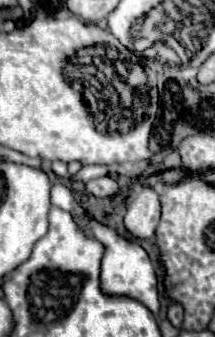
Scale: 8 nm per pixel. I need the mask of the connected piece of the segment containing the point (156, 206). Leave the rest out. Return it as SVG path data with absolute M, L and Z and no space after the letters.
M138 189L128 201L124 227L138 239L152 239L160 221L160 201L154 189Z

